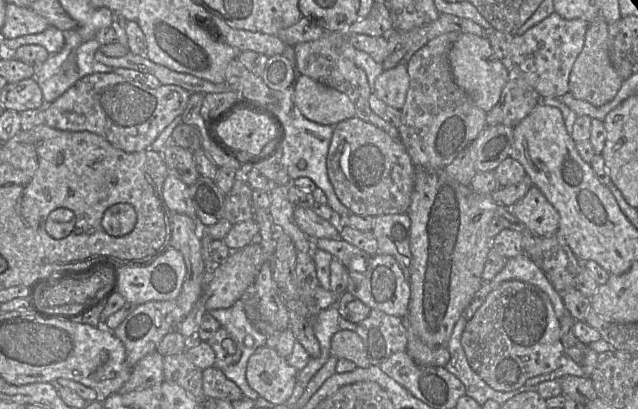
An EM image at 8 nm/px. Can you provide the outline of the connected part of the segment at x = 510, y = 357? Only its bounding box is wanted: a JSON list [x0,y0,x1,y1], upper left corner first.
[461,280,565,392]

